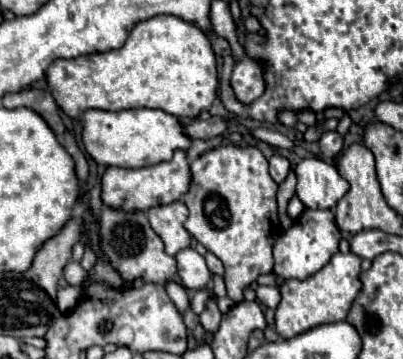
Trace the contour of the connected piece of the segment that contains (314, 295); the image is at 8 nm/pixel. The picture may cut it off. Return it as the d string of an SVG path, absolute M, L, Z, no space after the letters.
M353 252L349 254L333 254L327 266L323 266L317 274L305 278L305 280L285 280L279 286L281 292L281 302L275 310L275 332L289 340L293 336L299 336L315 326L321 324L331 324L331 322L343 322L351 302L361 290L359 282L359 272L361 272L361 258Z

